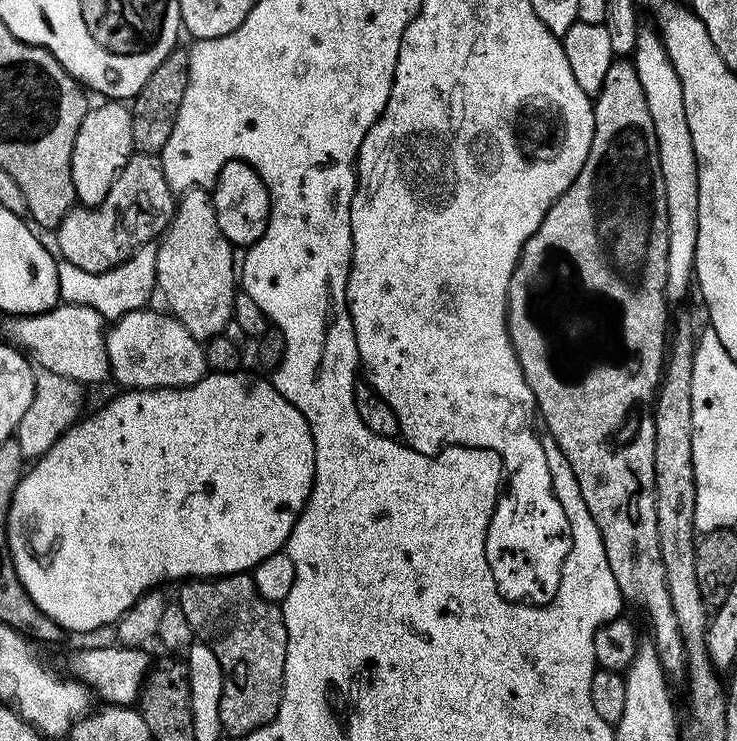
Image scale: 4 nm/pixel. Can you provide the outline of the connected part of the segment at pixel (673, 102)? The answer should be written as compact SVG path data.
M652 26L641 27L636 45L631 54L631 62L638 70L638 80L642 82L642 94L646 94L646 106L650 109L650 119L654 122L654 138L658 138L658 166L662 166L662 186L666 186L666 214L668 215L668 245L666 246L666 286L664 295L669 301L676 302L688 292L688 287L693 287L694 273L696 271L696 247L698 246L698 161L694 154L694 138L690 138L690 122L686 122L686 98L682 98L682 82L678 78L678 70L674 70L674 62L670 62L670 54L666 54L664 37Z

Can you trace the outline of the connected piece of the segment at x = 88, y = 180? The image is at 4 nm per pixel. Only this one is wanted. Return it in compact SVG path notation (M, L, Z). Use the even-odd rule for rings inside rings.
M119 100L100 102L97 106L89 107L86 118L82 118L82 126L78 126L78 138L74 138L72 151L72 177L74 178L74 194L77 201L85 208L93 208L110 194L110 186L118 178L118 174L126 166L126 162L134 155L132 146L132 110L127 103Z

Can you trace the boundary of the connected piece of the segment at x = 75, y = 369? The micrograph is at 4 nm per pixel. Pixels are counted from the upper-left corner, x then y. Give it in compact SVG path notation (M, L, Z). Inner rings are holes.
M60 302L49 312L39 312L33 316L8 316L5 321L3 339L27 353L40 368L50 370L54 374L62 374L62 378L77 380L85 386L100 384L104 379L109 379L111 364L107 356L106 321L98 314L98 310L85 304Z

